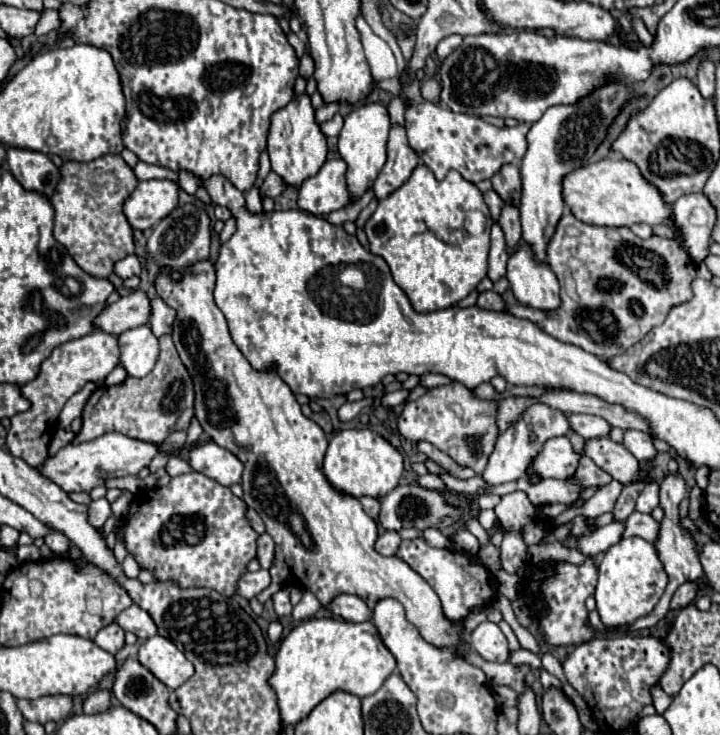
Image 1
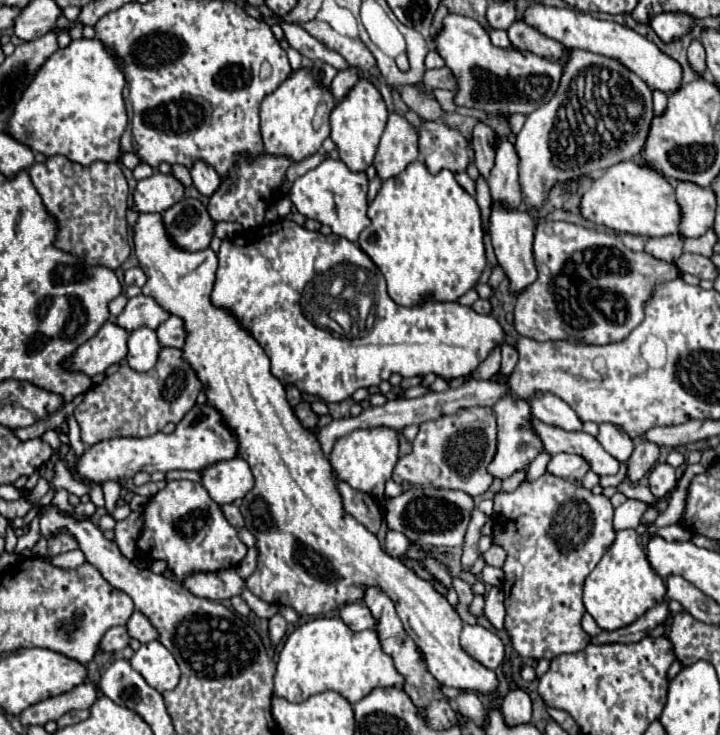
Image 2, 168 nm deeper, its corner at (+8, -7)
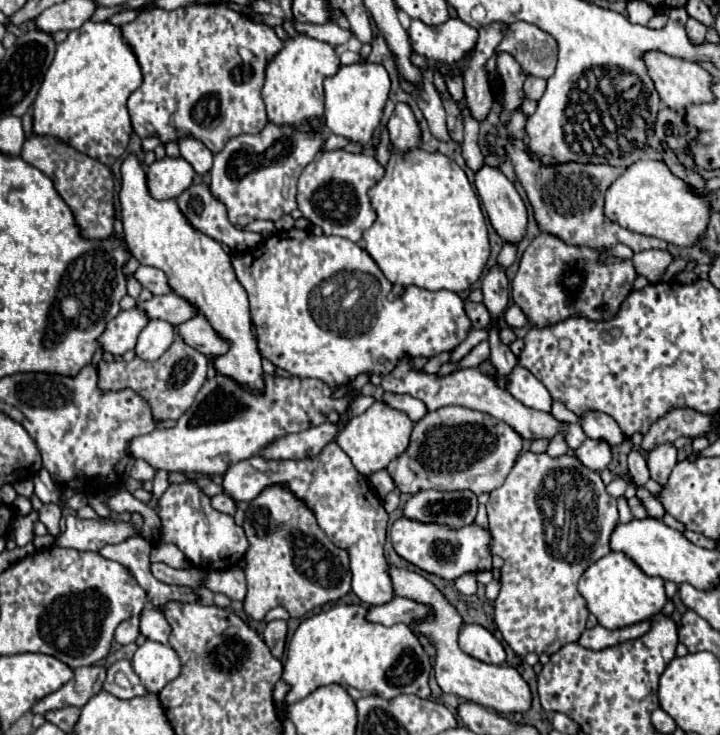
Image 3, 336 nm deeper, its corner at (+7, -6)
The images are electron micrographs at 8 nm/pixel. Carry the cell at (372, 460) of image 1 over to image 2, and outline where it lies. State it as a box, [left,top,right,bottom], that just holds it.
[329,428,399,498]

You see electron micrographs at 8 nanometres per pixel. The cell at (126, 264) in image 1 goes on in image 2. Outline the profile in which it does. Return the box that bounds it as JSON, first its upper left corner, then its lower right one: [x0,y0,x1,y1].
[123,268,147,286]

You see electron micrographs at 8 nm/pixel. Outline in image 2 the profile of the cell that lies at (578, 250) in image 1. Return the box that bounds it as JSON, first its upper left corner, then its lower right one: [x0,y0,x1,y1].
[513,222,681,346]

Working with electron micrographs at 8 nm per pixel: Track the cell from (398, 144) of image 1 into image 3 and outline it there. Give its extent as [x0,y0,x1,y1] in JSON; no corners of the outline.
[386,103,420,151]

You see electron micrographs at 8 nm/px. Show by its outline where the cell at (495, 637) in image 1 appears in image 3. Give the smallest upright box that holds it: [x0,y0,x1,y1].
[460,623,506,665]

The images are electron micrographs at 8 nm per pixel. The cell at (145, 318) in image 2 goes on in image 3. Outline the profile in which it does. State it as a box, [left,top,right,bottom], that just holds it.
[138,293,198,325]

